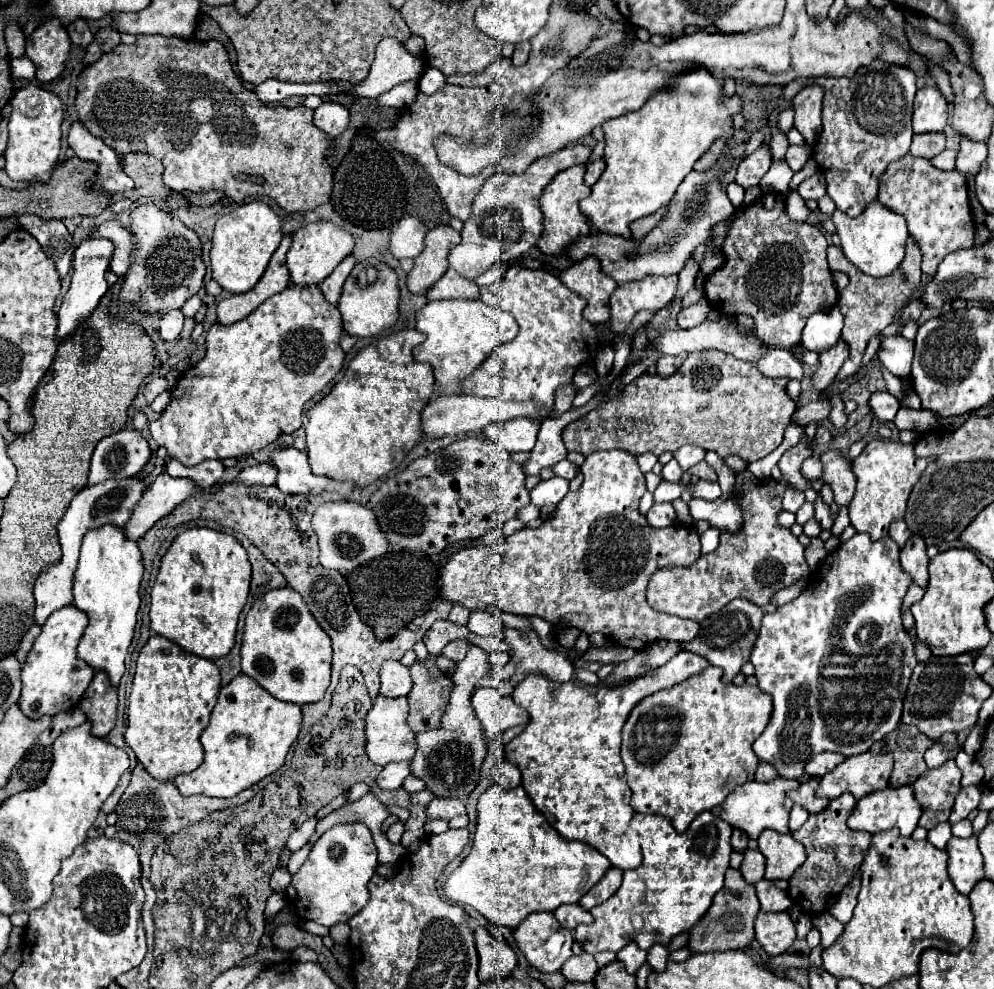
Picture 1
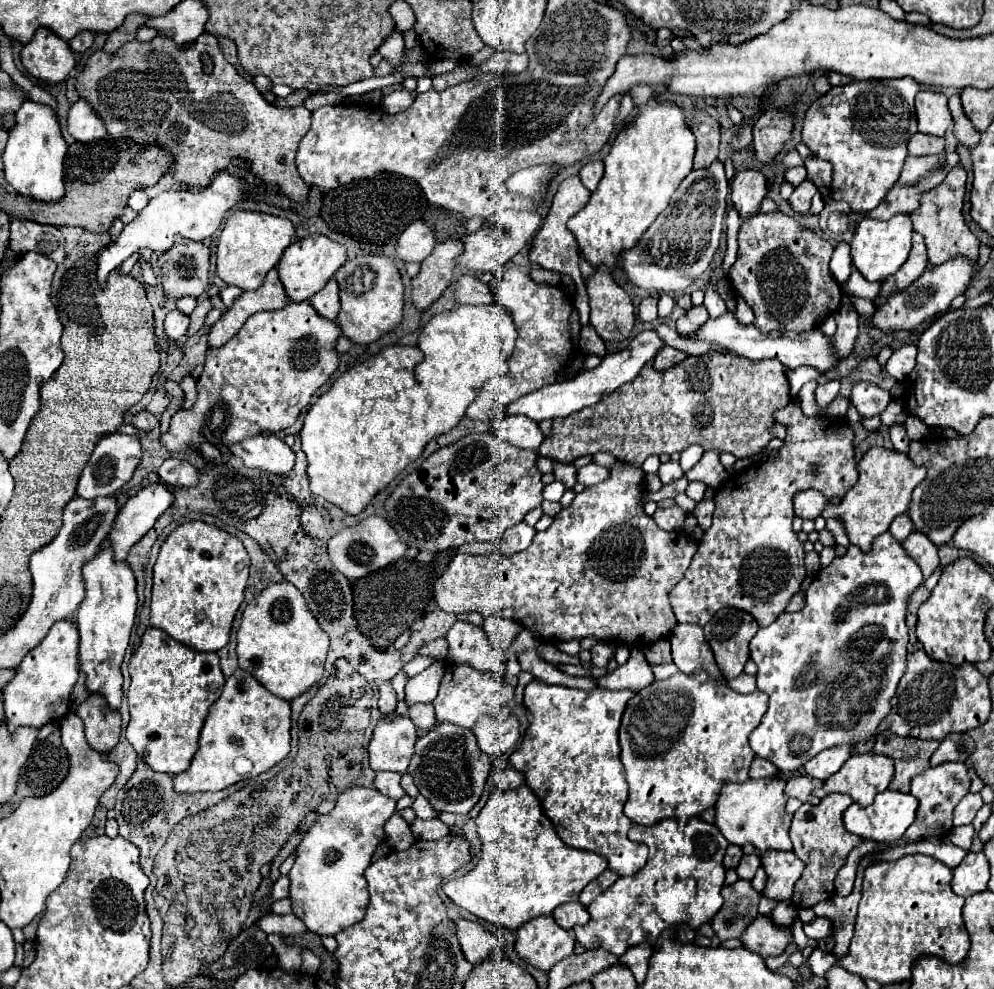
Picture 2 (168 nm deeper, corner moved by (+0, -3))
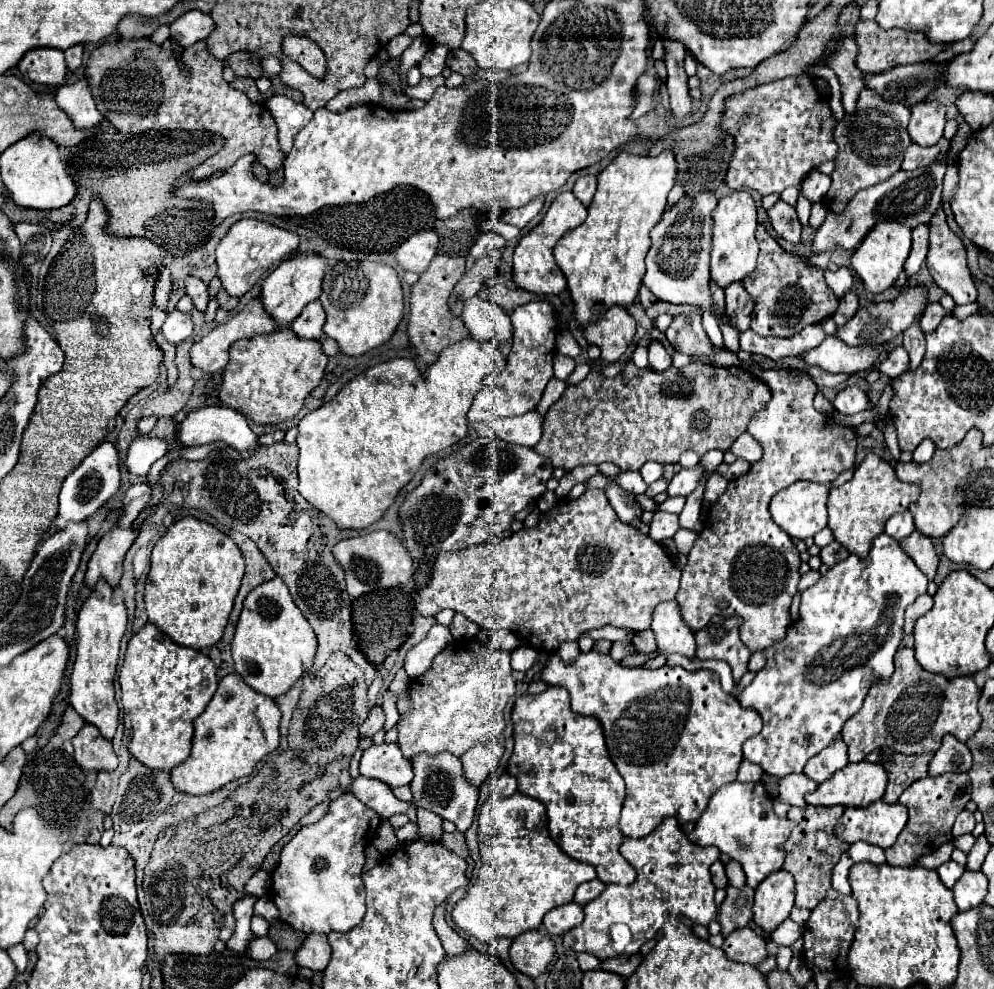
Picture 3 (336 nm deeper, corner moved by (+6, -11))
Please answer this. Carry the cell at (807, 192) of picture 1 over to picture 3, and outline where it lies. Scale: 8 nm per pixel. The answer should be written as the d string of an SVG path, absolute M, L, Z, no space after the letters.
M778 200L772 210L768 210L770 222L774 226L774 230L778 232L778 236L786 238L788 242L798 244L800 242L800 232L802 232L802 224L798 220L796 208L786 204L784 200Z

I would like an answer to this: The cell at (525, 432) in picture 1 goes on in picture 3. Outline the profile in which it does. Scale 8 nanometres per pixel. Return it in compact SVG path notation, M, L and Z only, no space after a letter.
M530 410L522 416L512 418L498 418L492 424L496 436L508 444L518 444L526 448L534 448L542 434L542 420L536 410Z

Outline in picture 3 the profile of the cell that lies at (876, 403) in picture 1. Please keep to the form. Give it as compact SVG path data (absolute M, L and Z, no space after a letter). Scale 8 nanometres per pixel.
M850 386L850 388L840 390L832 404L842 414L858 414L858 412L862 412L862 410L868 408L870 398L868 398L868 394L862 388Z

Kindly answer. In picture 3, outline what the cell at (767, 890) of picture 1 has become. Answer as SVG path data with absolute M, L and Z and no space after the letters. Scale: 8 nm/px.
M732 782L722 786L712 798L696 828L688 834L700 846L716 846L720 852L732 856L748 878L748 886L756 888L768 874L780 870L784 866L784 850L782 844L788 840L794 828L792 820L782 820L774 812L774 800L766 794L764 786L758 784L742 784Z

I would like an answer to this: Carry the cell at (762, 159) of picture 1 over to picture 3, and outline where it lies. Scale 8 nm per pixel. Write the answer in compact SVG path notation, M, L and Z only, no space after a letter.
M740 190L724 196L714 210L714 228L712 228L712 252L710 252L710 278L716 280L722 288L732 282L740 282L742 276L748 276L756 268L758 244L754 238L756 230L756 202L754 198Z

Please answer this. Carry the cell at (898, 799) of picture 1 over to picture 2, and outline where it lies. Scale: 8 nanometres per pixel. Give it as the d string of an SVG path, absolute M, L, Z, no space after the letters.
M886 790L882 794L876 796L874 804L870 806L860 806L860 804L852 804L846 812L844 812L844 828L856 836L868 838L868 840L882 840L882 842L894 842L898 840L908 826L914 822L916 816L916 808L918 808L918 800L912 798L910 794L902 794L902 792L894 792L894 790Z

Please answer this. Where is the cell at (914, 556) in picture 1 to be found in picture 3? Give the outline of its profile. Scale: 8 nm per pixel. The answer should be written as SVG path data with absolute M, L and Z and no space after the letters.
M914 530L906 540L900 542L900 546L914 560L914 564L924 572L924 576L928 580L934 580L938 568L938 556L934 552L932 540L928 536L922 536L922 532Z

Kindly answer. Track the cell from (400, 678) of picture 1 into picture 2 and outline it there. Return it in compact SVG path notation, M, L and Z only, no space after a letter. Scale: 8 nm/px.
M386 682L386 684L382 684L380 686L380 698L378 698L378 708L380 708L380 714L390 714L390 712L394 712L394 708L396 708L396 692L392 690L392 686Z

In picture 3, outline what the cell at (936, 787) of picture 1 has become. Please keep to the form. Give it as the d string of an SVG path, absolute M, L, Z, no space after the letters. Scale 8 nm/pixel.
M940 774L934 778L922 778L916 780L910 788L906 788L900 796L898 802L902 802L908 812L908 824L906 828L900 832L898 840L894 846L890 846L886 850L886 858L888 864L892 866L912 866L916 862L918 856L922 854L930 854L934 850L938 850L942 844L952 840L952 824L958 812L964 810L966 802L970 800L970 778L968 774Z

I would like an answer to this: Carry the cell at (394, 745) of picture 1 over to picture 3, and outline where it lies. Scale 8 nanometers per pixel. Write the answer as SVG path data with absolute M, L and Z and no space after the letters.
M398 742L372 744L360 760L360 774L386 782L390 788L412 782L412 766L404 758Z

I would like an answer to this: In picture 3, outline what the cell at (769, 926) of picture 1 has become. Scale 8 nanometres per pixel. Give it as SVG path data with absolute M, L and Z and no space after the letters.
M750 926L742 930L734 930L730 936L726 936L724 954L730 956L734 962L744 962L744 964L760 964L768 956L768 942L766 938L758 936Z

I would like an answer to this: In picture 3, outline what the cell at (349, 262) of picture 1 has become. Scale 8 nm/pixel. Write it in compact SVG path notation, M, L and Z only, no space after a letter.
M314 300L314 302L306 304L302 314L292 322L292 330L300 338L322 338L324 324L326 324L326 312L324 312L320 300Z

